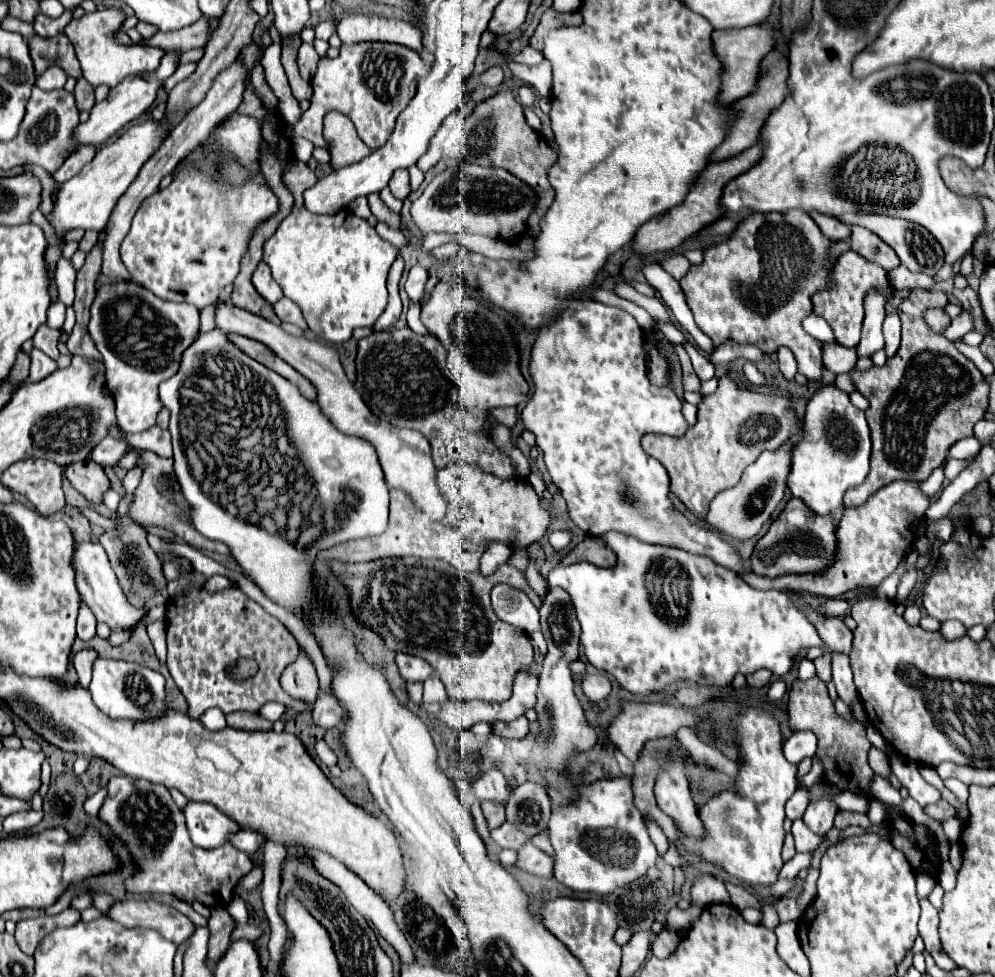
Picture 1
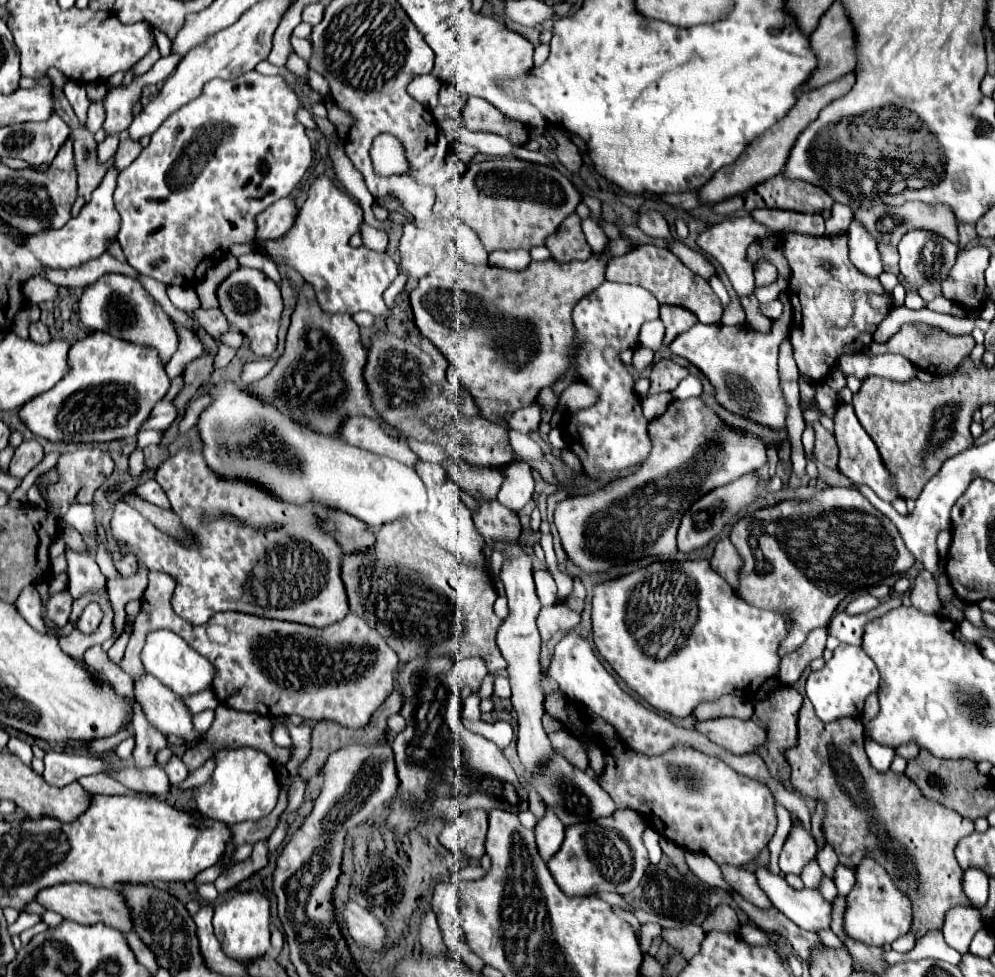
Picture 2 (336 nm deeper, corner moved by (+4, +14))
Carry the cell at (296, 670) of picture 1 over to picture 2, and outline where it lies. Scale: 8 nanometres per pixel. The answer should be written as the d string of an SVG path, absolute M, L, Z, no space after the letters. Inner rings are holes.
M190 448L178 450L164 464L160 464L156 476L158 484L170 500L172 512L182 520L190 544L182 544L180 540L160 532L138 512L130 510L130 506L122 500L114 504L110 528L114 540L124 544L130 554L146 564L146 568L164 572L176 580L176 590L170 602L180 618L198 626L208 622L216 612L232 610L324 628L348 614L348 596L340 578L344 552L340 550L332 534L324 528L322 518L316 514L314 502L302 506L288 504L270 494L264 486L258 486L256 482L246 482L240 478L220 478L216 472L208 470L204 456ZM224 516L234 516L236 520L242 520L242 524L228 522ZM204 518L210 518L210 522L204 524ZM268 524L276 524L276 528L266 530Z

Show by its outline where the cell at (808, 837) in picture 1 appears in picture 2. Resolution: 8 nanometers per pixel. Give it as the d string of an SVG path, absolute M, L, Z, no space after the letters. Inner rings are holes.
M812 860L812 862L808 864L808 870L804 870L804 874L802 874L802 882L804 882L804 886L806 886L806 888L812 888L812 890L818 890L822 878L824 878L822 870L818 868L816 860Z

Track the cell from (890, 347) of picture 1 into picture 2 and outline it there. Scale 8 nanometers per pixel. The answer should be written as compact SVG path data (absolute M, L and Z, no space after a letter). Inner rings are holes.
M912 230L904 234L898 244L900 252L900 272L918 290L924 282L942 282L954 266L958 246L940 238L938 234L928 234L926 230Z

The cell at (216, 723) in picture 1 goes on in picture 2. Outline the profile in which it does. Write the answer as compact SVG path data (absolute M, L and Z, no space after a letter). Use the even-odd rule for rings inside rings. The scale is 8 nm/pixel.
M204 710L204 712L200 712L200 714L194 716L194 724L196 724L196 728L200 732L208 732L210 726L212 726L212 722L214 722L214 710Z

